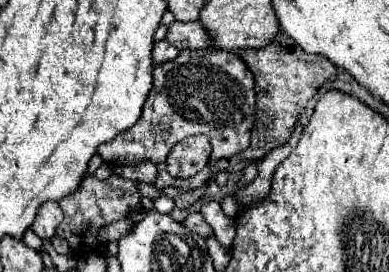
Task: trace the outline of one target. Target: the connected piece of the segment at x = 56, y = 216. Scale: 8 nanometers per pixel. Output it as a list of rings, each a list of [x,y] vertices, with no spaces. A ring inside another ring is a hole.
[[[45,201],[39,211],[37,211],[37,217],[31,225],[31,229],[39,235],[39,237],[45,237],[45,239],[51,239],[55,235],[55,229],[57,225],[63,221],[63,211],[59,207],[59,203],[55,201]]]

